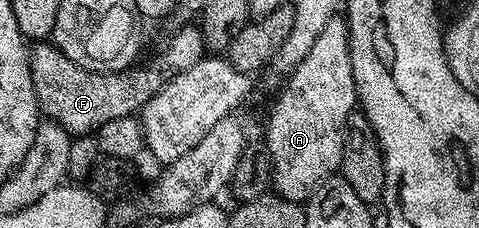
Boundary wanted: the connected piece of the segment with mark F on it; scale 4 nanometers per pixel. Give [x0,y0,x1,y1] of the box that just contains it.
[30,24,205,136]

